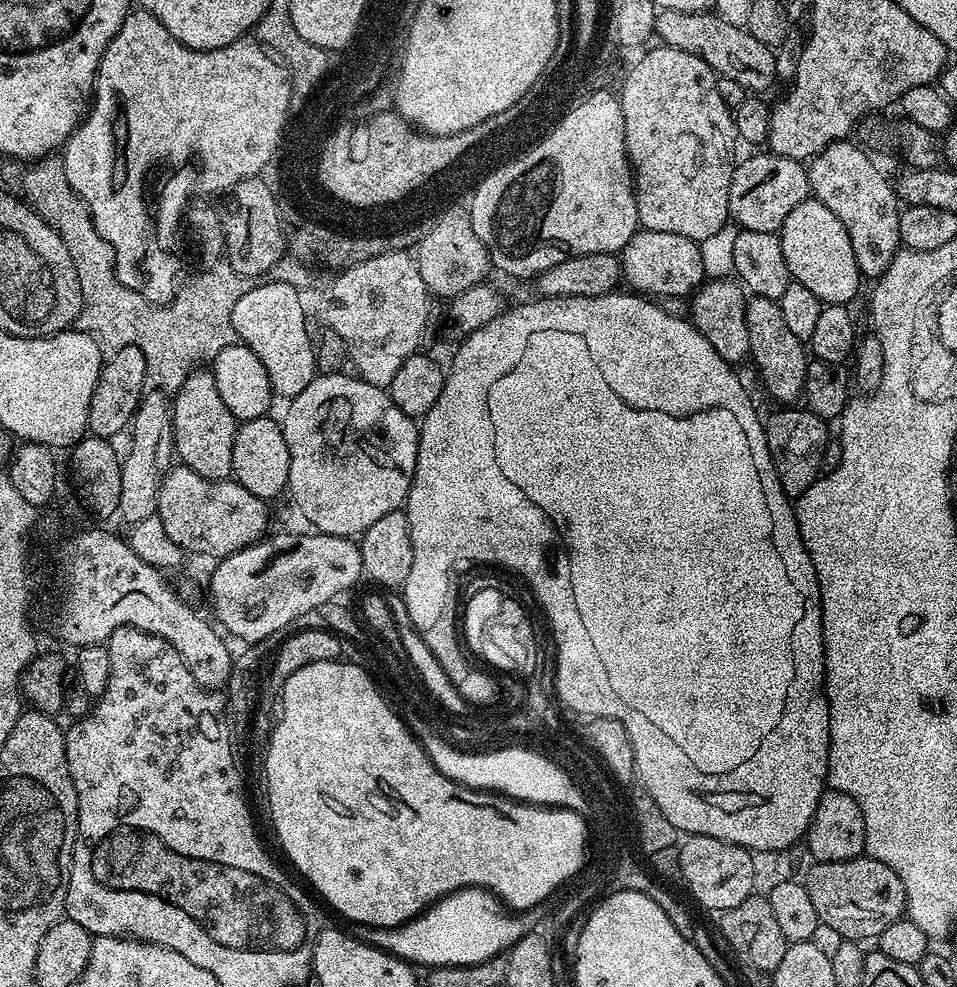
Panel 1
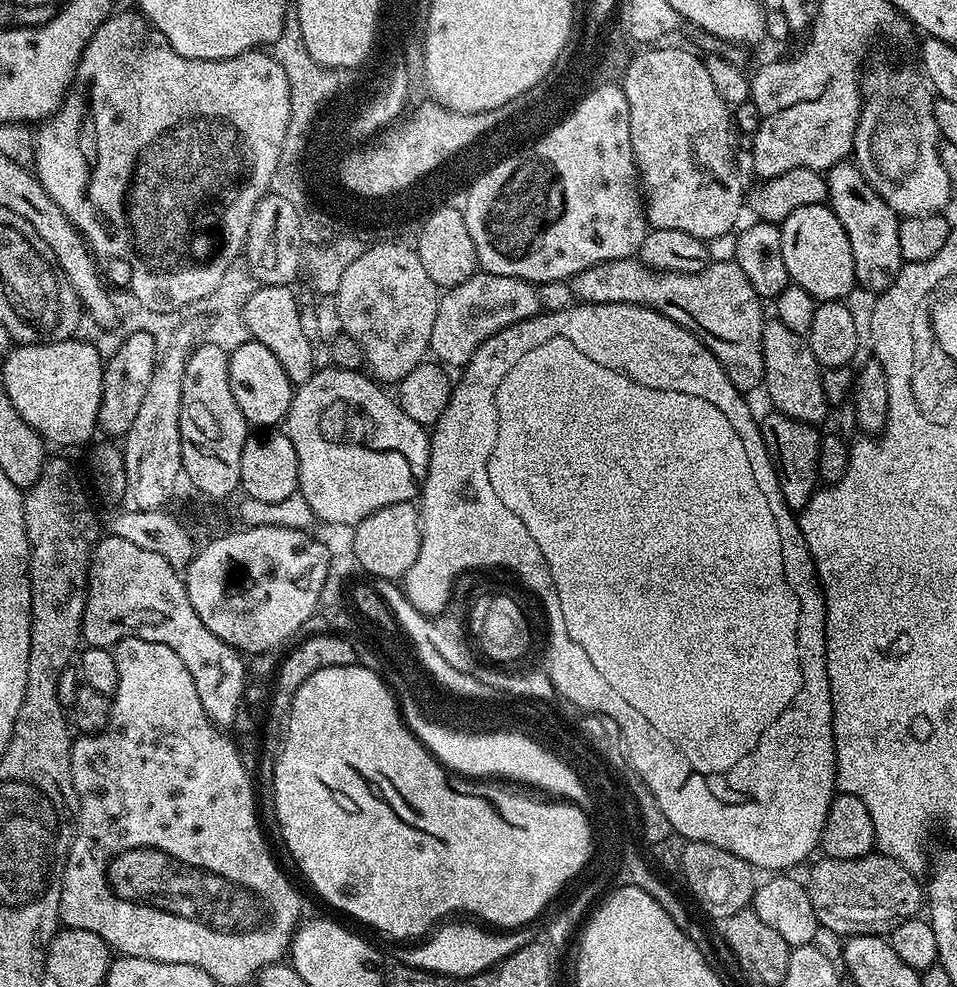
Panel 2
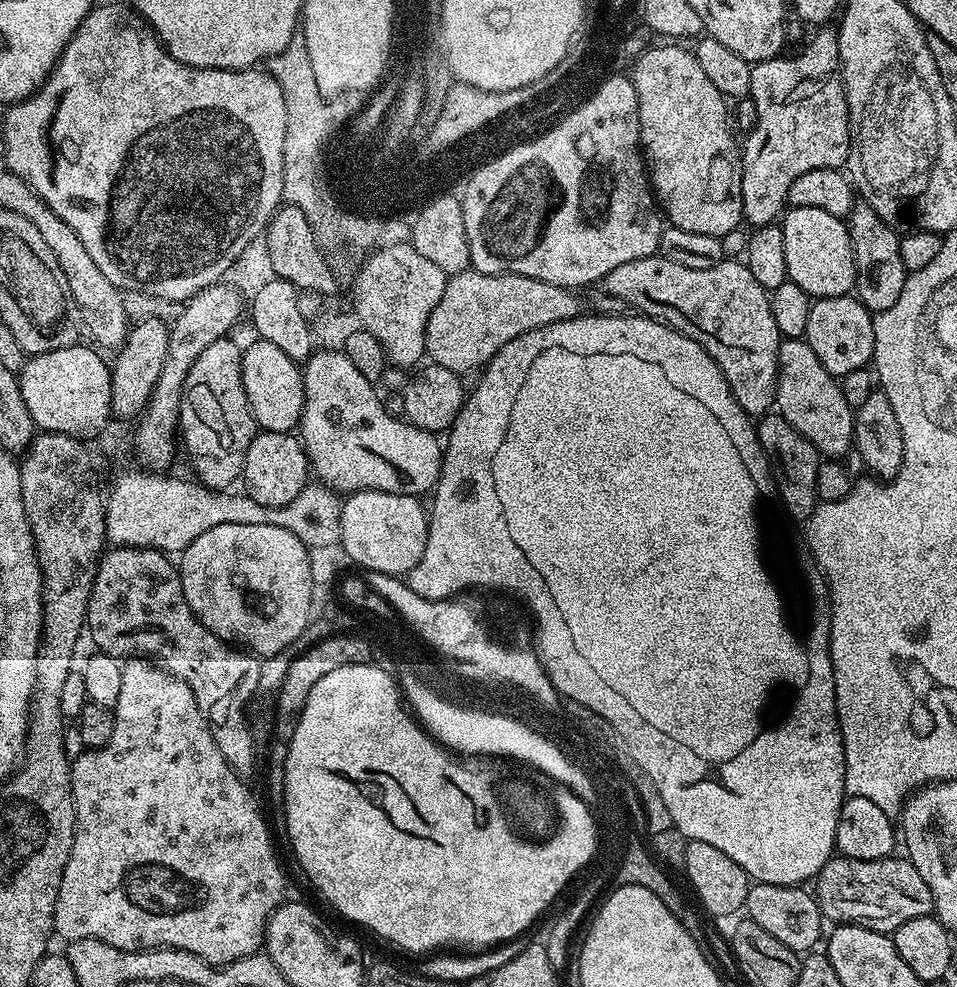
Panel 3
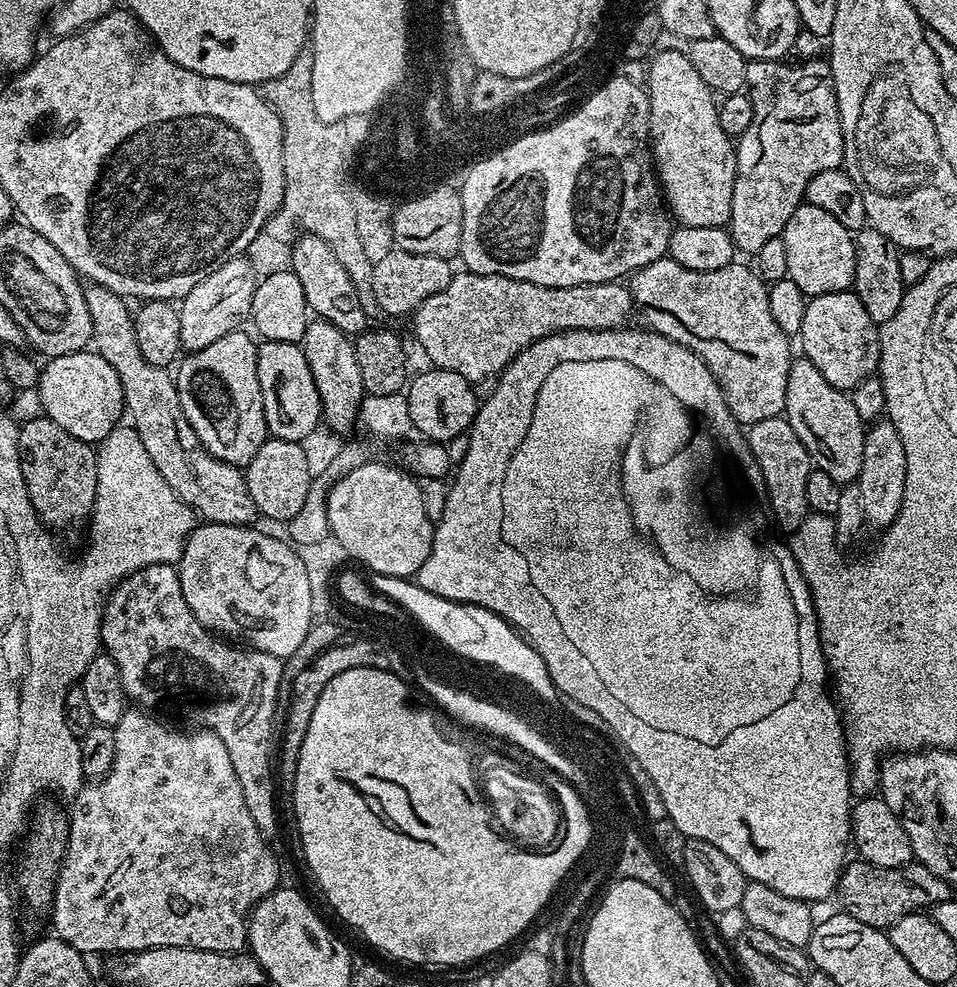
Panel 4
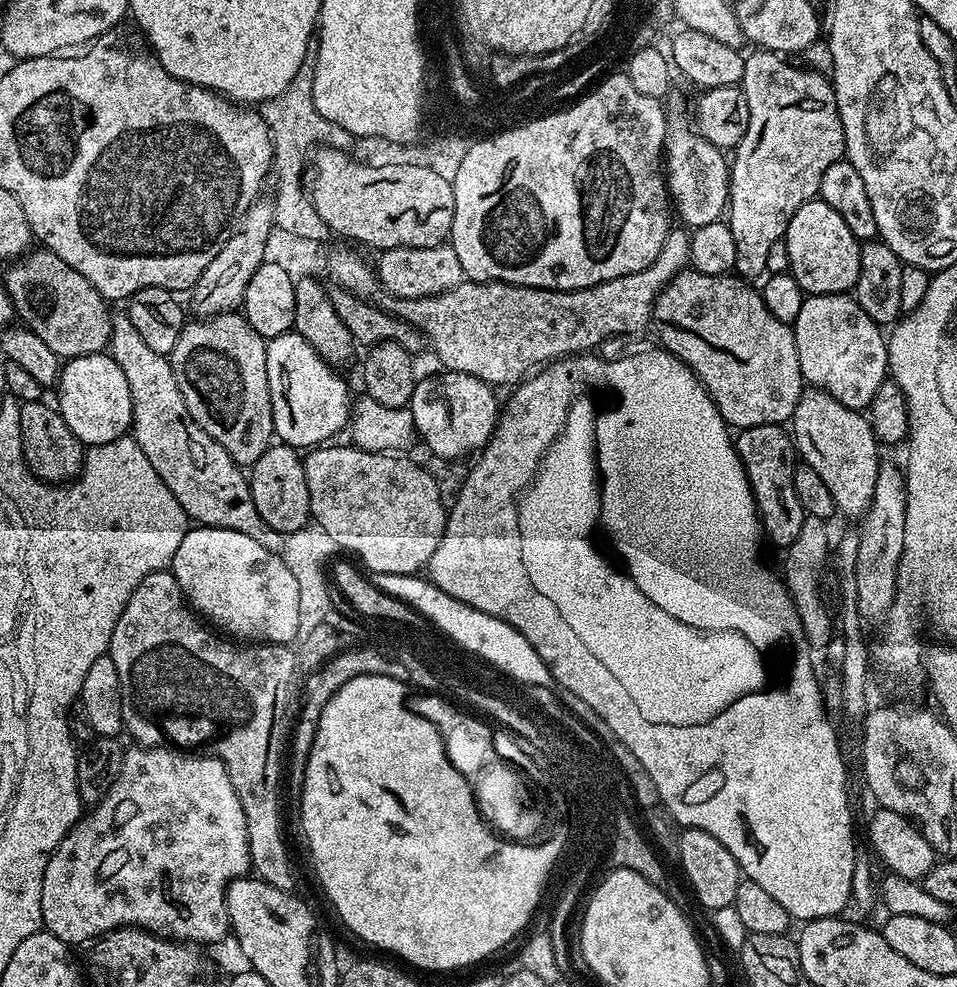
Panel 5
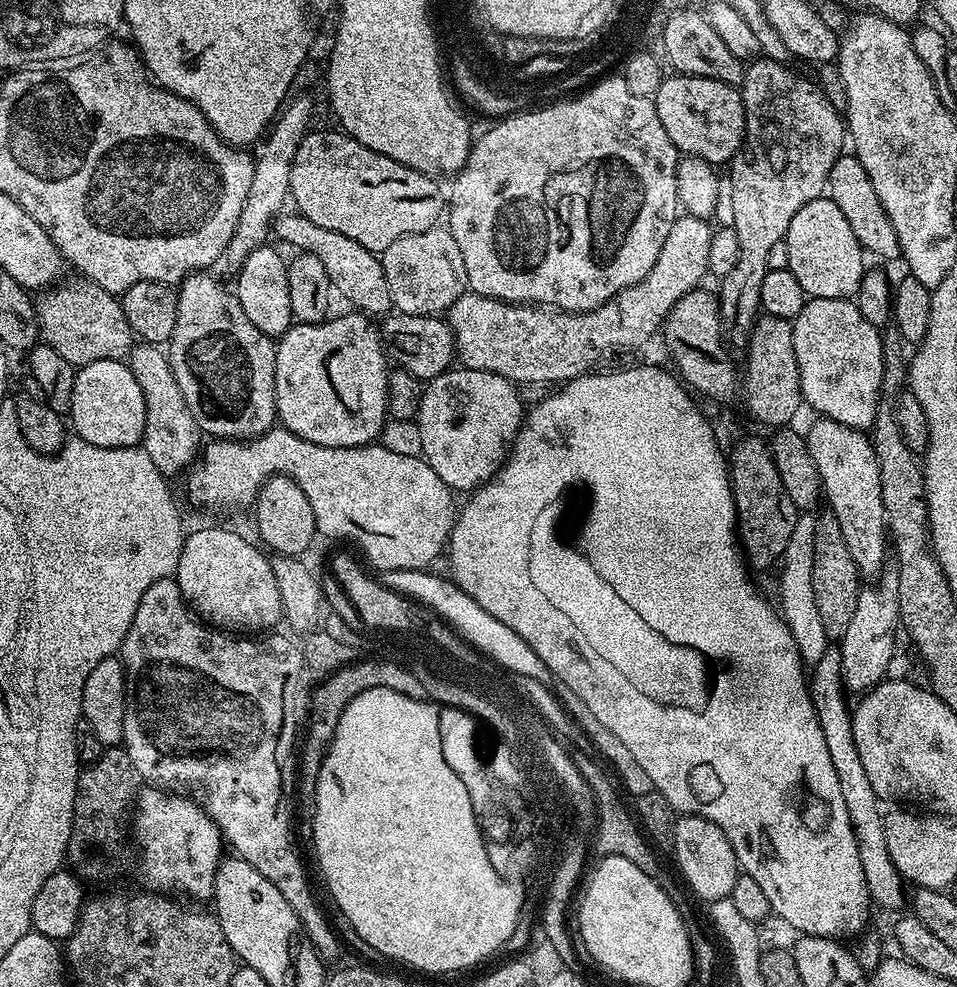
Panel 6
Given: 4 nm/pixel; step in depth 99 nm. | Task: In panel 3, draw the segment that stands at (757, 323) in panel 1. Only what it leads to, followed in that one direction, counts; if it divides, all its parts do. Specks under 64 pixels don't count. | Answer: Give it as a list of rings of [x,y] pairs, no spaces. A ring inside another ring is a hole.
[[[781,339],[777,354],[777,382],[774,408],[782,418],[794,426],[799,434],[804,435],[824,458],[844,458],[854,448],[854,410],[846,402],[840,389],[840,380],[832,376],[822,362],[818,362],[818,354],[810,350],[807,340]]]

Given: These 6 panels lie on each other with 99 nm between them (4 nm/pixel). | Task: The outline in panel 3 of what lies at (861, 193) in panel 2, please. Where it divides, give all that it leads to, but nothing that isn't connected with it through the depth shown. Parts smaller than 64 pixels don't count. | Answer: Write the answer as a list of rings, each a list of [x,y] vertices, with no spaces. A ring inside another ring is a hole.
[[[857,202],[852,213],[846,217],[848,233],[852,239],[854,262],[856,263],[856,287],[854,295],[875,314],[882,310],[890,310],[898,294],[902,294],[902,286],[908,277],[908,271],[902,266],[900,253],[900,236],[897,229],[886,223],[874,209],[865,202]]]

